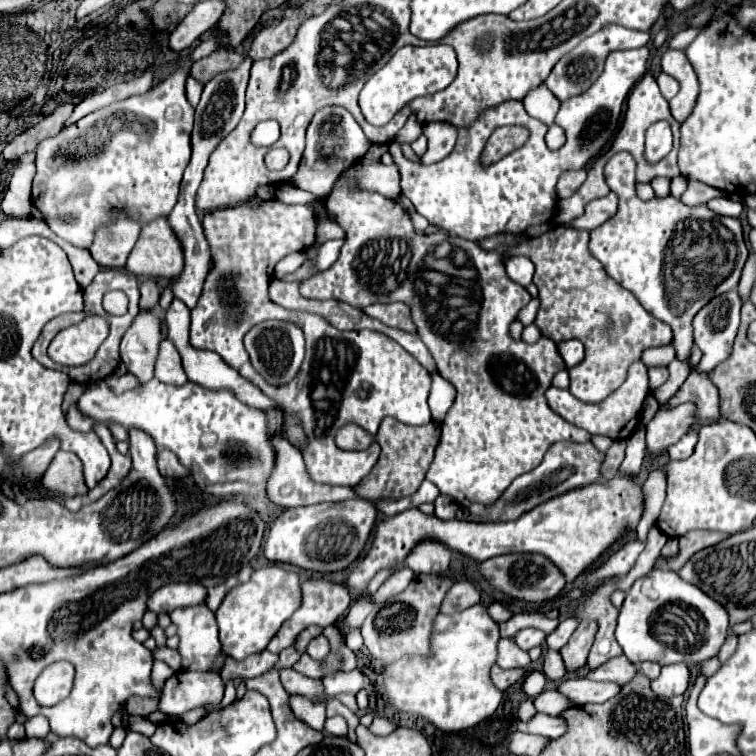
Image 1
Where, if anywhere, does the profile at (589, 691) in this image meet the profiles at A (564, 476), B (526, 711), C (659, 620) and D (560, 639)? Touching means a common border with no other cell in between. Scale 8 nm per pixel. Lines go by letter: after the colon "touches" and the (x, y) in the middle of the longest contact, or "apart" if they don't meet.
A: apart
B: apart
C: apart
D: apart

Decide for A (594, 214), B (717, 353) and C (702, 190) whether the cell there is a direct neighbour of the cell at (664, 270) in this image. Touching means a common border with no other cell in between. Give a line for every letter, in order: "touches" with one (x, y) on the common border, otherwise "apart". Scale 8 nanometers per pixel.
A: touches (612, 215)
B: touches (701, 308)
C: touches (690, 205)

